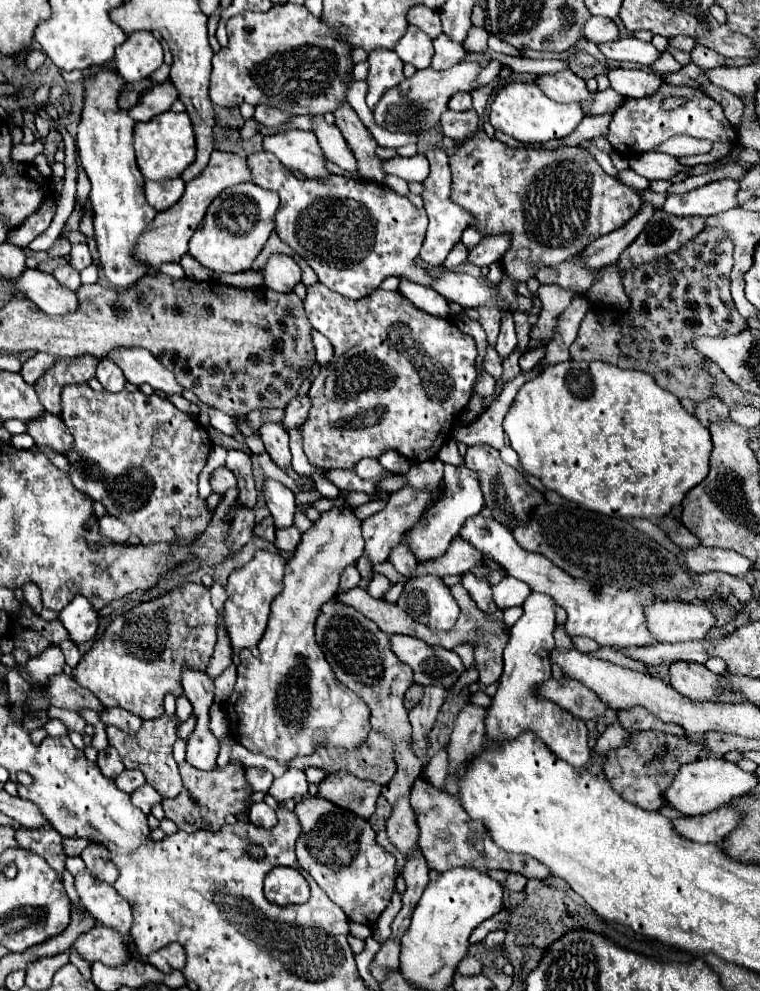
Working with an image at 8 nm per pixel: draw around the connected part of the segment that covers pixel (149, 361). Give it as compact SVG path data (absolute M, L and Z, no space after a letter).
M114 348L110 356L104 356L120 366L126 374L126 380L132 384L150 384L154 390L162 390L166 394L182 394L182 386L176 382L174 374L168 372L150 352L142 348Z

